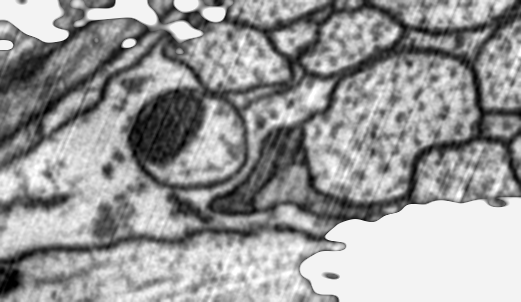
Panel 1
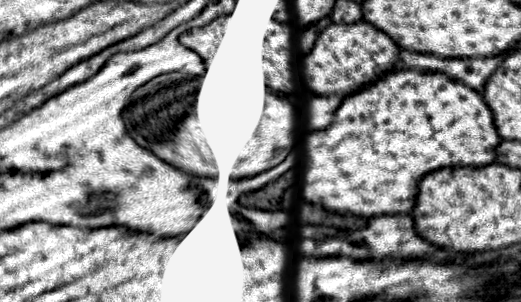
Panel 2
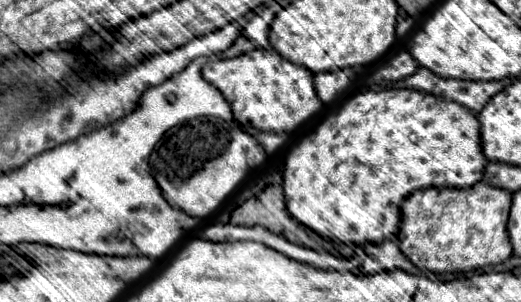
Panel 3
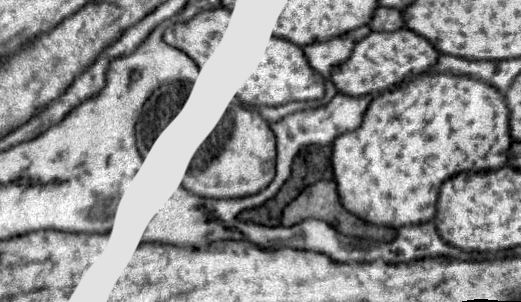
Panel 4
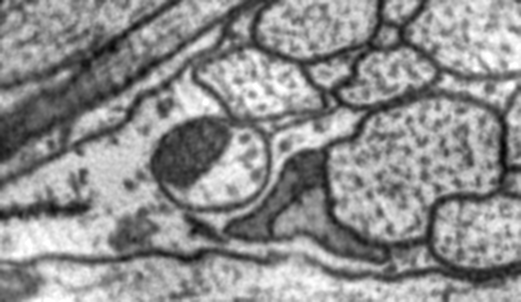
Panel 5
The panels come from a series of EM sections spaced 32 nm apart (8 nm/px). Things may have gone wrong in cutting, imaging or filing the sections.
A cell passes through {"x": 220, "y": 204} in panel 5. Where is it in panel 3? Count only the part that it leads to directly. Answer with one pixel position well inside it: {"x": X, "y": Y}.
{"x": 205, "y": 166}

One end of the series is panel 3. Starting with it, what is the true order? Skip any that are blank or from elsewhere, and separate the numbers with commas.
3, 5, 1, 4, 2

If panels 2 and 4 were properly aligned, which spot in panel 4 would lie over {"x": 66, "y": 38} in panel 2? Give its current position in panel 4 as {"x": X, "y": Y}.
{"x": 59, "y": 50}

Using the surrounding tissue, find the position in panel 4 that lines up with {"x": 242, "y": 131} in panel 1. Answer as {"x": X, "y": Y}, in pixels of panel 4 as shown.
{"x": 274, "y": 145}

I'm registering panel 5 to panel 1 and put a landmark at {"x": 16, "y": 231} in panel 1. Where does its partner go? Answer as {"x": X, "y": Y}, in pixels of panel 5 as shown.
{"x": 33, "y": 237}

